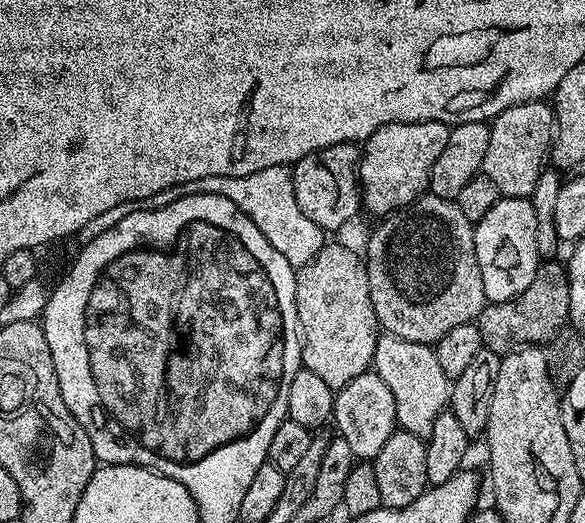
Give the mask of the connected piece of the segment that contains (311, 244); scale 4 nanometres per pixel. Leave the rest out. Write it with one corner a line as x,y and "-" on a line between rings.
275,165
266,167
266,171
254,171
254,175
245,177
203,177
190,183
182,183
174,187
166,187
166,191
158,191
158,195
150,195
152,201
138,199
139,211
150,211
158,207
166,207
166,203
174,203
174,199
182,199
186,195
209,193
222,195
230,199
244,214
270,239
270,247
282,251
286,259
294,267
306,264
326,244
325,230
320,229
311,219
302,215
302,207
298,207
298,199
294,199
294,183
289,166

